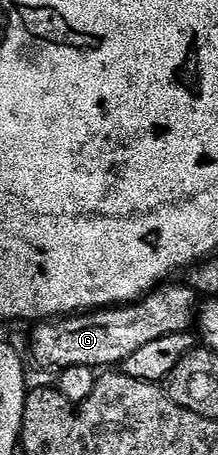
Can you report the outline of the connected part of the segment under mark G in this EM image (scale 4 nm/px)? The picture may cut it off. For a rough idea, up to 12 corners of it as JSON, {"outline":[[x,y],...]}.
{"outline":[[162,283],[139,301],[32,326],[42,370],[120,366],[188,333],[199,295]]}

